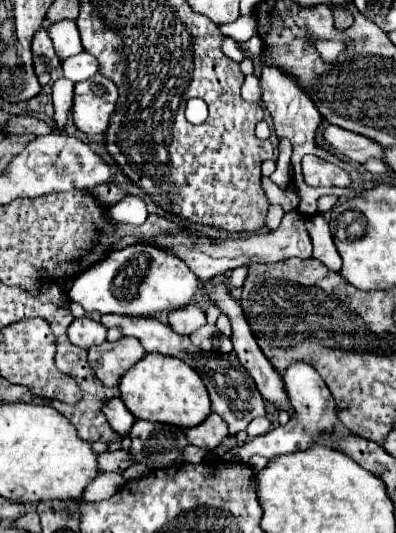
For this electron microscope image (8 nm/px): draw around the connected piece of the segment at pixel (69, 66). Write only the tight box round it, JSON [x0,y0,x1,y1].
[61,51,99,83]

